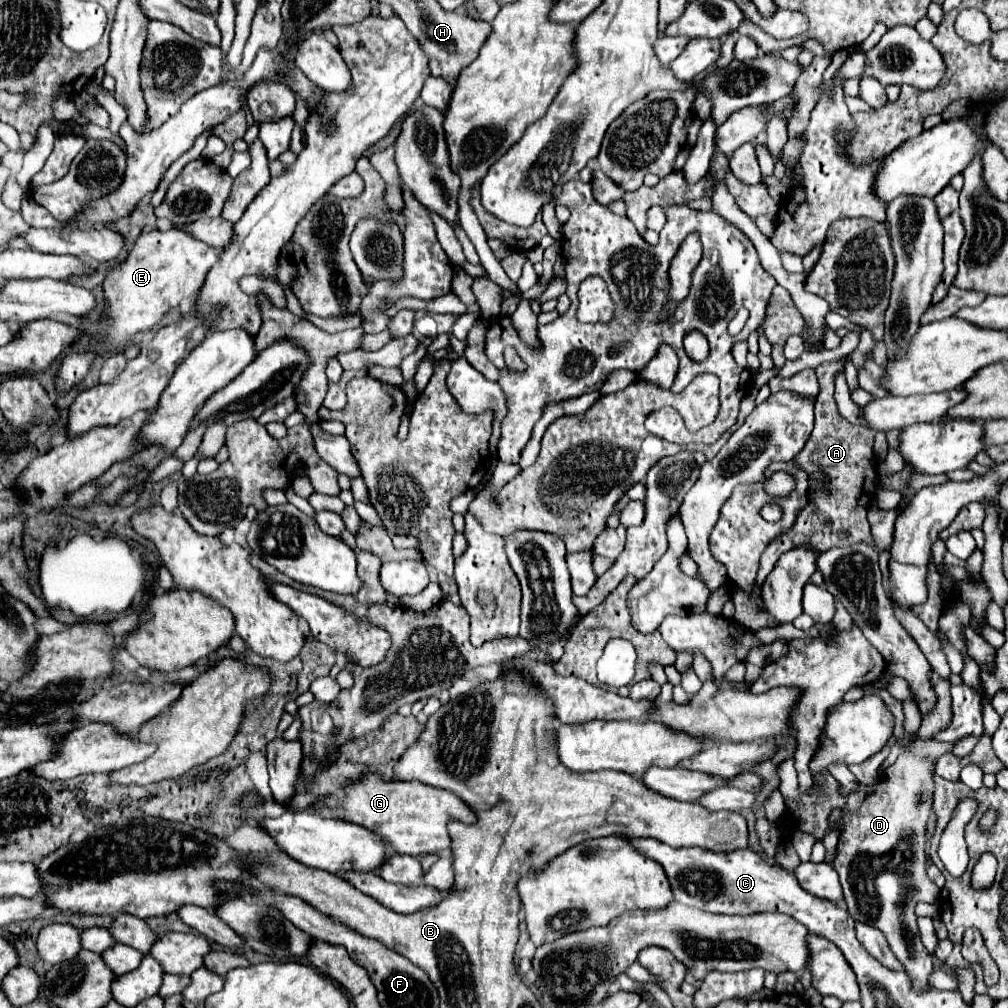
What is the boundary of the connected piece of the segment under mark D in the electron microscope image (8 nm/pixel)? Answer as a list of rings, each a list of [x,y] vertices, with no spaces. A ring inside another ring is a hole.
[[[887,690],[881,692],[889,712],[895,716],[893,738],[905,748],[893,766],[887,768],[885,780],[873,786],[859,786],[855,796],[839,796],[839,784],[827,774],[827,796],[817,796],[815,792],[801,794],[797,790],[797,772],[791,758],[785,758],[777,766],[781,778],[779,792],[795,818],[799,830],[817,836],[819,840],[829,832],[829,814],[833,808],[843,808],[845,818],[841,822],[839,836],[839,856],[833,868],[839,874],[843,886],[843,898],[847,912],[857,922],[873,922],[889,942],[889,948],[897,960],[905,966],[913,990],[925,992],[931,988],[929,974],[933,972],[933,958],[921,942],[921,932],[917,928],[915,906],[917,902],[937,902],[939,888],[927,876],[927,822],[933,814],[933,794],[935,794],[935,758],[915,754],[911,736],[905,734],[905,714],[903,704],[895,700]],[[877,920],[877,922],[875,922]]]

